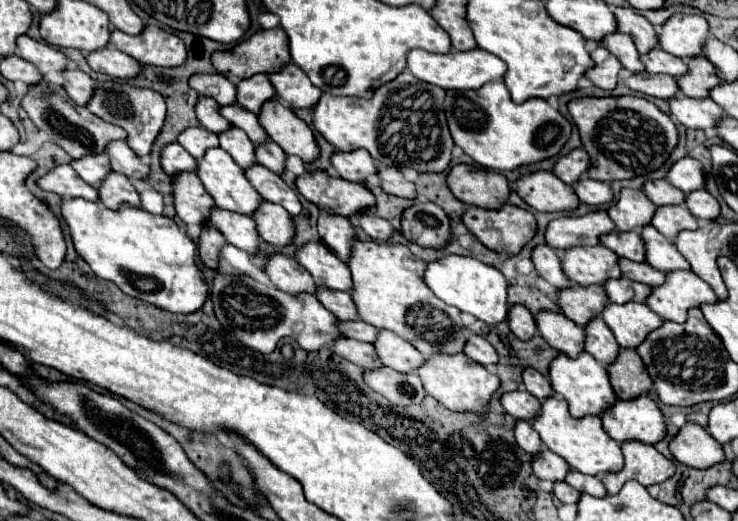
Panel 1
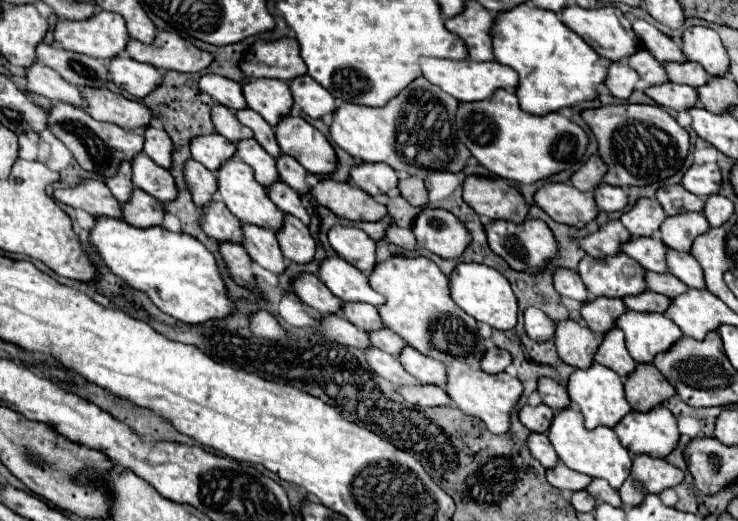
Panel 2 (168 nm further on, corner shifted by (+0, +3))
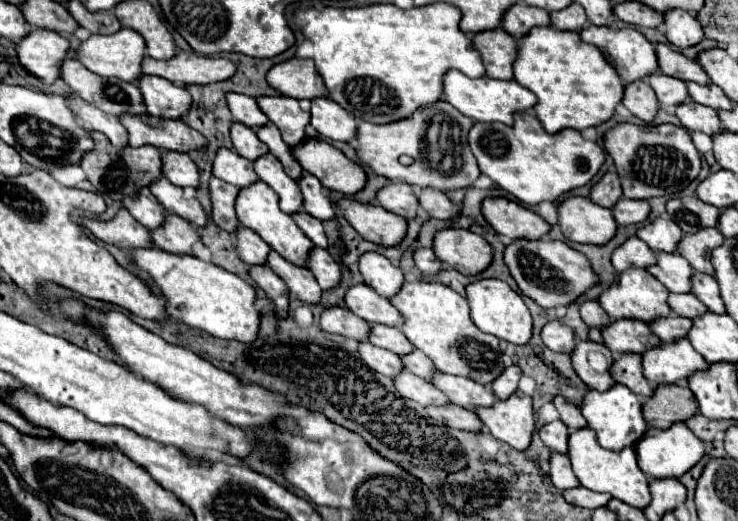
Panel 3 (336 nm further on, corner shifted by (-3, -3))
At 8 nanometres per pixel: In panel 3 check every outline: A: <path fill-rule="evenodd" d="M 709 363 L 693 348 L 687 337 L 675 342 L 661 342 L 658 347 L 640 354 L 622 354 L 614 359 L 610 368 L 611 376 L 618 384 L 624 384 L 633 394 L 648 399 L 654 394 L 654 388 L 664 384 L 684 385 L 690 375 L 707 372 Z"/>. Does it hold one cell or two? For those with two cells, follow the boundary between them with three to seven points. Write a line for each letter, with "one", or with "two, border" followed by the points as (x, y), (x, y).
A: two, border (642, 355), (640, 364), (643, 376), (653, 389)

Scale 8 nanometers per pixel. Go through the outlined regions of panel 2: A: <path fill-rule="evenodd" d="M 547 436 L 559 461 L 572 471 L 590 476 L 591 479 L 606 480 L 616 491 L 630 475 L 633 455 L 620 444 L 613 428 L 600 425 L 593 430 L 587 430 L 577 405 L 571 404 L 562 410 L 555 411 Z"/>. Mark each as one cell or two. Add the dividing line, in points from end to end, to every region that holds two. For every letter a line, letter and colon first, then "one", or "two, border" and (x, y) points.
A: one

